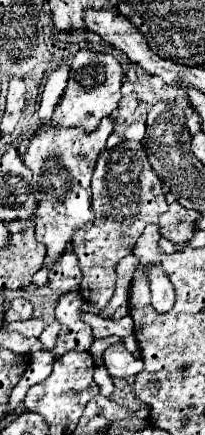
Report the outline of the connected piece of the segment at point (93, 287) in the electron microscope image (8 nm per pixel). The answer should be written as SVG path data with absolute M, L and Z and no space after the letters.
M123 140L115 148L103 150L93 172L91 188L91 206L95 212L93 228L87 232L75 232L71 244L83 270L81 296L101 310L111 302L117 280L117 262L131 254L143 228L147 224L157 222L159 216L165 214L167 202L161 188L161 180L153 172L143 146L133 140Z

